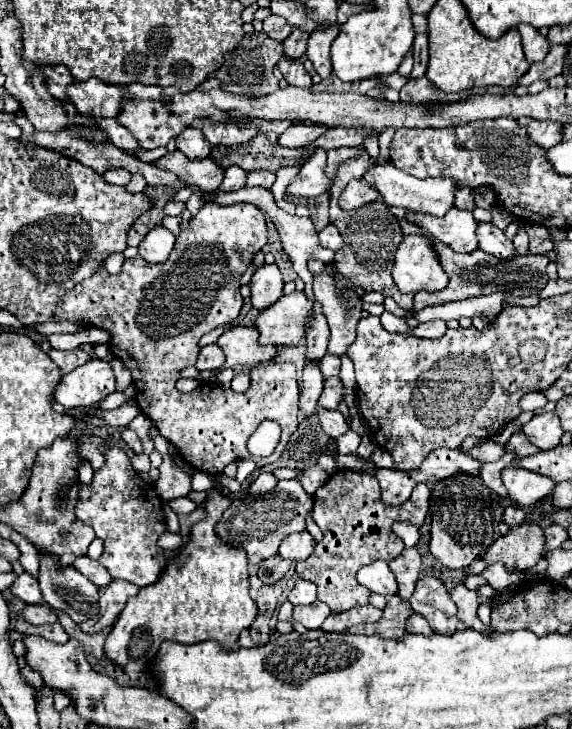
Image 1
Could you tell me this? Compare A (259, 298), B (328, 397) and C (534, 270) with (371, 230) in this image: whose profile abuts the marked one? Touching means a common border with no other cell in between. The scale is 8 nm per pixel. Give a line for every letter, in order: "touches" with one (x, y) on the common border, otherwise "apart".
A: apart
B: apart
C: touches (399, 305)

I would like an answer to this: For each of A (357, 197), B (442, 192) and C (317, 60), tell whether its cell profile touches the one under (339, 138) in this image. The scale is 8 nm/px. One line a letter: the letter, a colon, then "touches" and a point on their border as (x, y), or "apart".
A: apart
B: apart
C: apart

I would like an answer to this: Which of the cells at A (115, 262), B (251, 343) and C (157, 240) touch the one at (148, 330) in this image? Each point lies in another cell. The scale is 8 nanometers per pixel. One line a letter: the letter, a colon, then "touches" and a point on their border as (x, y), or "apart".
A: touches (114, 274)
B: touches (261, 363)
C: touches (160, 262)

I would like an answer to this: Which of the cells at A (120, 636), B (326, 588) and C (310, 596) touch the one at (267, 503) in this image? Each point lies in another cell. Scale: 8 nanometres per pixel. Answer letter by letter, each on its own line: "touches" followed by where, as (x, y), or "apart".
A: touches (229, 543)
B: touches (313, 504)
C: apart

